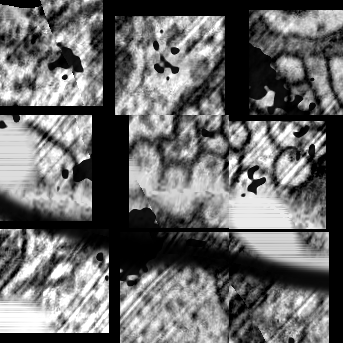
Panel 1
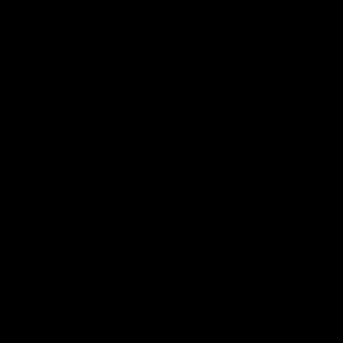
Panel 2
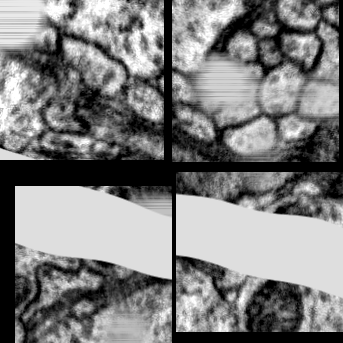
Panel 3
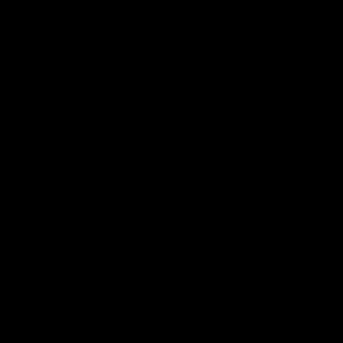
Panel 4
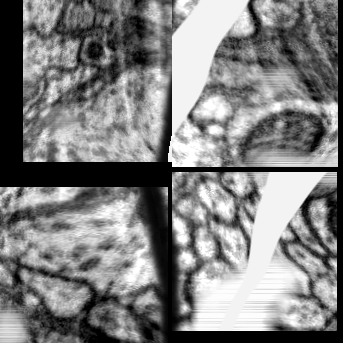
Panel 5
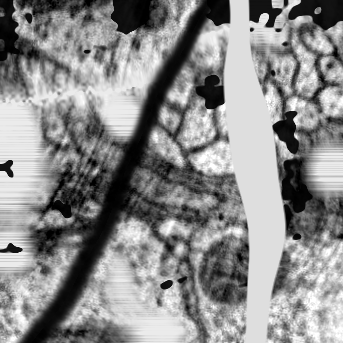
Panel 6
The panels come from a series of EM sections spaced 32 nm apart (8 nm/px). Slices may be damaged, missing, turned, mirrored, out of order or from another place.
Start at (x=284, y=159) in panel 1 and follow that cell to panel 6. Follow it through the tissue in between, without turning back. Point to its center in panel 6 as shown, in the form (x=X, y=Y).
(x=336, y=101)

